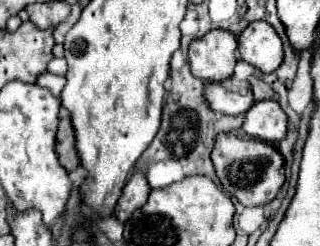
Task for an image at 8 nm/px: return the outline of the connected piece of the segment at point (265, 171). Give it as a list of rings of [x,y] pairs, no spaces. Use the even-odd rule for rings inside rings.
[[[221,133],[217,135],[217,143],[211,153],[217,177],[223,185],[223,189],[237,197],[241,205],[267,205],[275,199],[279,193],[285,173],[283,173],[283,157],[279,149],[271,143],[265,143],[261,139],[243,137],[241,133]]]

